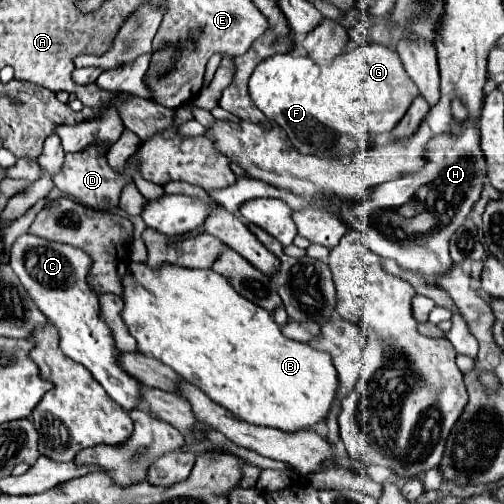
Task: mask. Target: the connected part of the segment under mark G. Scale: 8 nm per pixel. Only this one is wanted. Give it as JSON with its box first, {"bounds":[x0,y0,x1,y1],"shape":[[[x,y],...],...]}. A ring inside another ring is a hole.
{"bounds":[320,45,418,135],"shape":[[[362,45],[338,57],[330,67],[320,67],[320,83],[328,119],[336,125],[366,125],[370,135],[390,133],[418,95],[418,87],[406,77],[398,53],[384,45]]]}

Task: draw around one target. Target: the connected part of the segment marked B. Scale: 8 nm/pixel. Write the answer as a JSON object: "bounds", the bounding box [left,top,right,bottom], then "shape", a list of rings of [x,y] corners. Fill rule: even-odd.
{"bounds":[122,263,338,433],"shape":[[[144,263],[132,265],[130,273],[124,275],[122,299],[122,319],[138,341],[140,351],[178,371],[184,381],[202,389],[212,401],[218,401],[218,405],[236,417],[288,433],[310,429],[328,417],[338,393],[338,373],[332,367],[330,355],[310,349],[308,343],[286,339],[272,315],[234,293],[222,275],[210,269],[178,269],[174,265],[166,265],[166,269],[154,273]]]}

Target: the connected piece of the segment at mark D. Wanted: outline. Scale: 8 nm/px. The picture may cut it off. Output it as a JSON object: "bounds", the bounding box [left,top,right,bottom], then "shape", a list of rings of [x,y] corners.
{"bounds":[52,149,132,209],"shape":[[[86,149],[86,153],[66,153],[66,161],[62,165],[62,171],[58,173],[58,177],[54,175],[52,181],[54,185],[72,195],[74,199],[78,199],[80,203],[92,207],[92,209],[114,209],[118,207],[118,199],[120,199],[120,191],[124,187],[124,183],[128,183],[132,177],[132,167],[126,165],[126,175],[118,175],[108,163],[106,163],[106,155],[104,149]]]}

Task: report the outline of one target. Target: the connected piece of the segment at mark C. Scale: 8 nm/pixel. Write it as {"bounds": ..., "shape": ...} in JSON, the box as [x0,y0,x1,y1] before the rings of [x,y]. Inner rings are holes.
{"bounds":[10,233,150,413],"shape":[[[26,233],[20,235],[10,249],[10,267],[20,277],[22,285],[28,289],[38,309],[58,329],[60,349],[76,363],[82,363],[94,375],[94,379],[104,387],[108,397],[114,399],[122,409],[126,411],[142,409],[150,413],[150,409],[142,403],[140,381],[136,381],[132,375],[128,375],[122,369],[120,351],[114,343],[114,335],[110,327],[100,319],[98,295],[88,285],[90,267],[92,267],[90,257],[78,247],[66,243],[54,243]]]}

